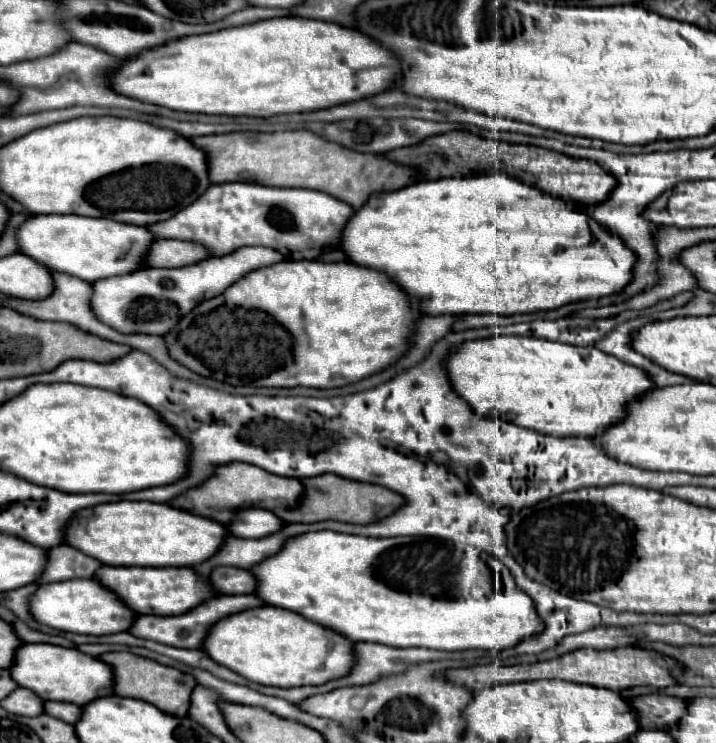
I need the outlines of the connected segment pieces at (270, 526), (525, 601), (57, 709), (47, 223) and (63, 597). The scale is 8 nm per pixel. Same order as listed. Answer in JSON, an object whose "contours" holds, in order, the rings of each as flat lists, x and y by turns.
{"contours":[[[240,510,228,530,238,538,262,538,282,530,286,522,270,510]],[[322,530,322,532,308,532,302,534,298,538,292,538,284,544,282,552,266,558,262,564,254,566,252,572,258,578,258,588,256,588,256,596,260,600,264,600,266,604,278,606,278,608,286,608,292,612,302,614,304,618,318,622,326,628,332,628,340,634,344,634,346,638,350,638,352,642,378,642,378,644,386,644,386,646,394,646,394,648,432,648,432,650,446,650,446,652,456,652,456,650,492,650,492,652,502,652,506,648,516,646,518,642,540,634,544,630,544,622,536,612,536,604,534,600,516,586,514,576,510,574,508,568,494,568,492,560,498,560,496,556,488,554,488,552,480,552,474,546,466,546,460,544,456,546,452,540,442,540,442,538,430,538,430,536,396,536,396,538,368,538,368,536,352,536,352,534,340,534,340,532,330,532,330,530]],[[46,702,46,712,50,716,56,716,56,718,62,718,64,722,70,722,70,724,76,724,82,716,82,706,78,704,64,704,64,702]],[[74,214,34,216,18,230,22,254,46,264,52,272,66,272,86,282,144,268,138,266,138,258,142,258,142,250,154,240,158,240,158,236,150,234,146,226,130,226,124,222,110,222,108,218,86,218]],[[78,578,78,580,64,580,54,584,40,584,36,594,30,598,30,610,34,618,46,626,52,626,56,630,64,632,76,632,76,634,116,634,116,632,128,632,130,622,136,618,132,610,126,610,110,590,102,590,94,578]]]}

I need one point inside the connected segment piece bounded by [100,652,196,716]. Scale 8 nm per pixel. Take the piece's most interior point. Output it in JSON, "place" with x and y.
{"place":[169,689]}

